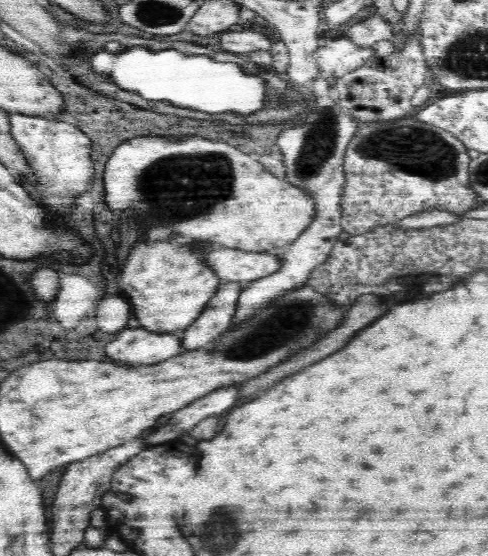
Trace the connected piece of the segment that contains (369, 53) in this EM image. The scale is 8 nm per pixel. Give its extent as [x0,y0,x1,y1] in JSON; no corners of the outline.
[314,35,378,80]

